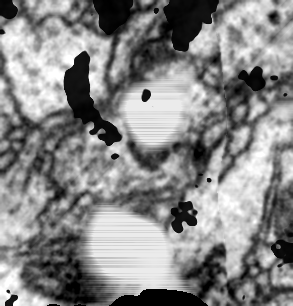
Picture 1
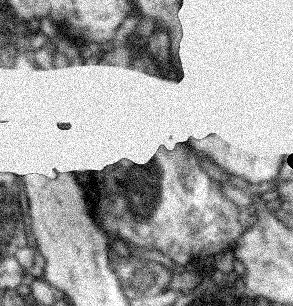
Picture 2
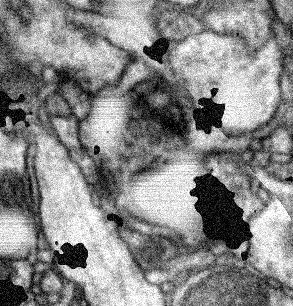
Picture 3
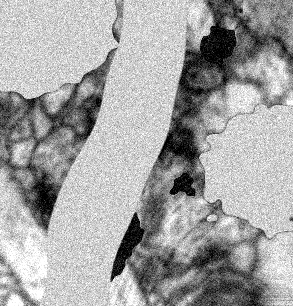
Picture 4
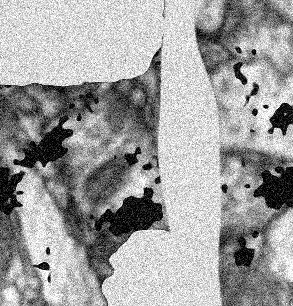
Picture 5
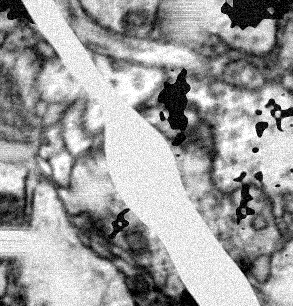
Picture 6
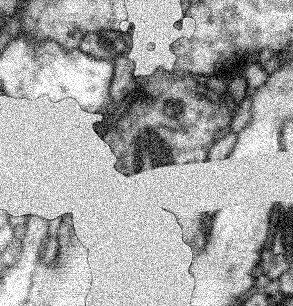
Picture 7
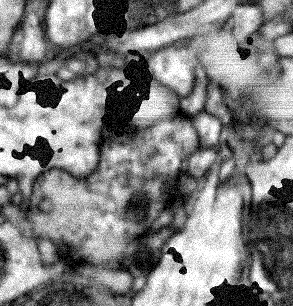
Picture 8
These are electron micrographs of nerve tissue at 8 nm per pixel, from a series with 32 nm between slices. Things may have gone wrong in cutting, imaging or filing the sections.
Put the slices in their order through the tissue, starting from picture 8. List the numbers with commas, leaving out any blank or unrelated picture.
8, 6, 4, 3, 5, 2, 1, 7

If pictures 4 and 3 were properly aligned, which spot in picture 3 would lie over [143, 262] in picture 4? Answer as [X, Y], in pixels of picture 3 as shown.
[140, 238]

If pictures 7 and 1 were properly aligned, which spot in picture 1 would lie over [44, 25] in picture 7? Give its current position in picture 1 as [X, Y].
[47, 1]

